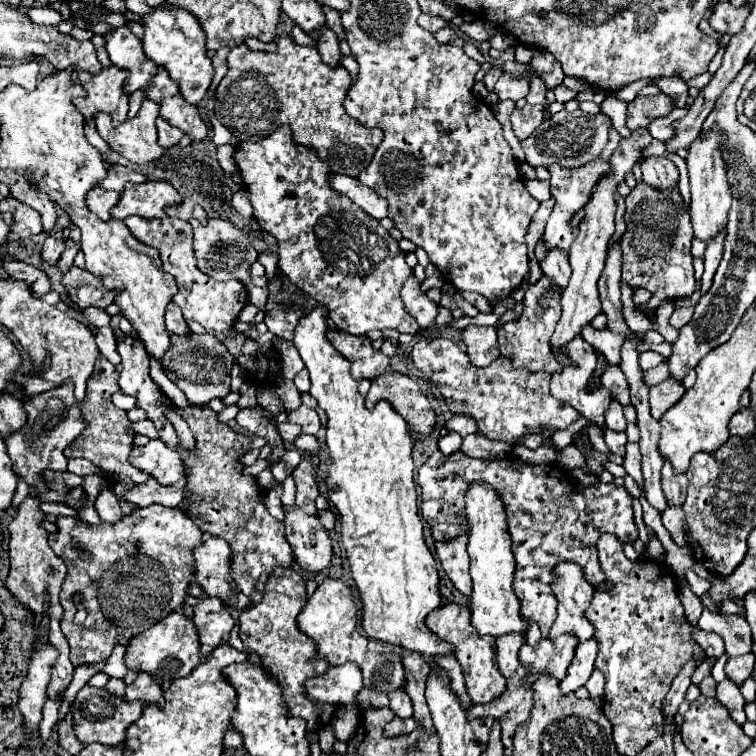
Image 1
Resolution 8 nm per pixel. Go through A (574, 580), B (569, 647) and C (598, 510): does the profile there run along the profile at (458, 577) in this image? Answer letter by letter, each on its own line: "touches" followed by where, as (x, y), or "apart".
A: apart
B: apart
C: touches (452, 539)

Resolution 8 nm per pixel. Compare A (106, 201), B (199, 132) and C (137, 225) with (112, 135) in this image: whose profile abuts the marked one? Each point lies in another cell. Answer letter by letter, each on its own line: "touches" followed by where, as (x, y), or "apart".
A: apart
B: touches (154, 102)
C: apart

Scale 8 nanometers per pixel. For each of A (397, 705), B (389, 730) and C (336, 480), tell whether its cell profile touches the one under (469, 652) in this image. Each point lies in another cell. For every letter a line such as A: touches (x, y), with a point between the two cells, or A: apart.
A: apart
B: apart
C: touches (434, 631)

